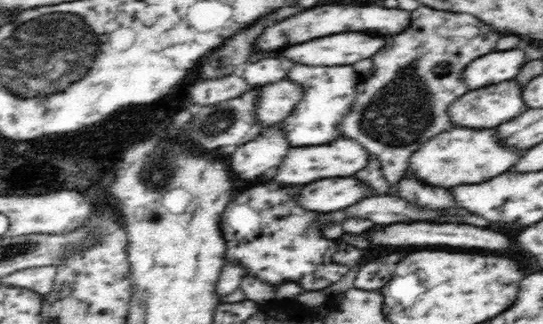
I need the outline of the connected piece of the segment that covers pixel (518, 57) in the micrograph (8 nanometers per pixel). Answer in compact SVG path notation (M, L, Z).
M516 48L510 50L493 50L487 55L474 59L462 73L462 81L467 89L481 89L493 83L509 81L521 71L525 63L525 54Z

